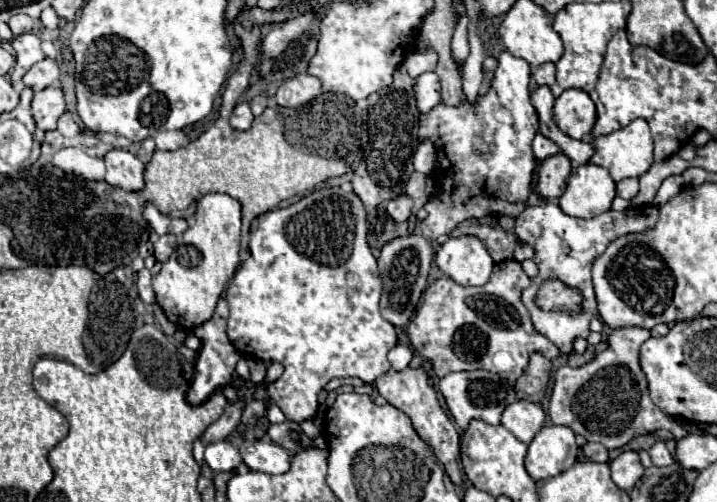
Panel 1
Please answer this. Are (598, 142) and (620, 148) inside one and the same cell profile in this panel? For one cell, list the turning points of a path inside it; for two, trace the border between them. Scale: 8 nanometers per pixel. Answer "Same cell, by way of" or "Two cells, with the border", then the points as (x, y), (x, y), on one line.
Same cell, by way of (609, 145)

